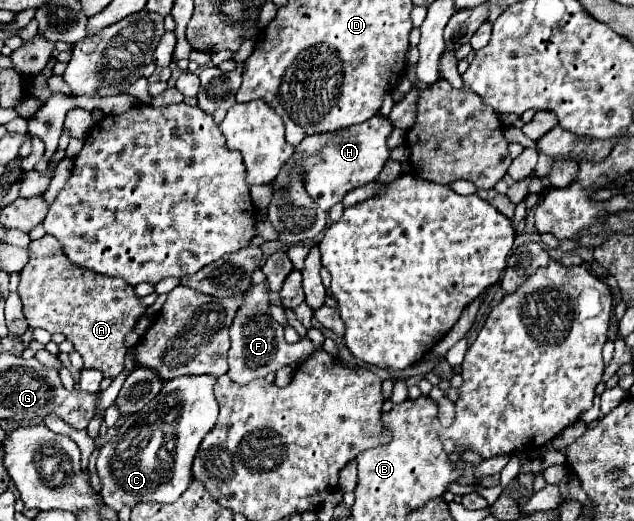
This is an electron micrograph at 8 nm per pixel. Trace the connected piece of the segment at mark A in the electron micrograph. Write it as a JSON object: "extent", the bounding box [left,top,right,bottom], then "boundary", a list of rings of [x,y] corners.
{"extent":[17,235,147,379],"boundary":[[[45,235],[43,239],[29,243],[29,263],[21,271],[17,293],[29,327],[63,333],[73,343],[75,351],[81,353],[85,369],[99,369],[111,379],[125,369],[125,337],[147,313],[135,287],[125,279],[105,277],[91,269],[77,269],[77,265],[61,253],[61,243],[55,237]]]}

